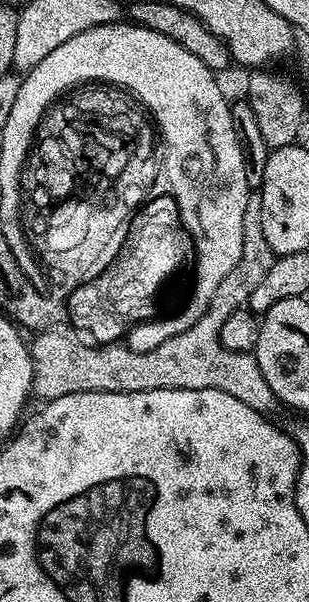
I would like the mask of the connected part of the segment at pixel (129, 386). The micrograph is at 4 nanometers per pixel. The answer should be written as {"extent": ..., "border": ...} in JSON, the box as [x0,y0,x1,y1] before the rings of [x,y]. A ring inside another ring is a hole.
{"extent":[29,198,280,414],"border":[[[253,198],[249,202],[249,206],[245,210],[245,238],[241,242],[241,258],[237,262],[237,266],[233,266],[233,270],[229,270],[229,274],[225,278],[225,282],[221,284],[218,294],[210,307],[207,308],[205,314],[201,316],[199,321],[194,324],[189,330],[185,330],[181,334],[177,334],[173,338],[169,338],[169,342],[161,342],[161,346],[157,346],[148,352],[134,352],[129,350],[126,343],[116,342],[113,344],[100,344],[98,346],[84,342],[82,339],[76,338],[74,335],[66,336],[65,333],[59,332],[63,330],[43,330],[38,333],[39,336],[35,341],[30,341],[29,351],[31,353],[31,361],[35,364],[35,373],[33,374],[33,382],[31,390],[34,399],[39,399],[39,402],[48,400],[56,400],[65,394],[73,394],[74,392],[144,392],[145,390],[225,390],[225,394],[233,394],[233,398],[241,398],[241,402],[245,402],[245,406],[253,406],[253,410],[264,414],[271,414],[274,408],[280,407],[279,399],[273,394],[273,390],[269,387],[269,382],[265,382],[265,374],[261,374],[261,366],[257,362],[257,358],[250,352],[234,352],[233,350],[225,350],[225,346],[221,342],[221,326],[225,326],[225,318],[229,318],[229,314],[233,314],[237,309],[244,307],[250,301],[253,290],[257,286],[261,286],[265,274],[269,274],[269,266],[273,266],[276,254],[273,250],[269,250],[269,241],[265,239],[265,230],[263,229],[263,202],[262,199]]]}

